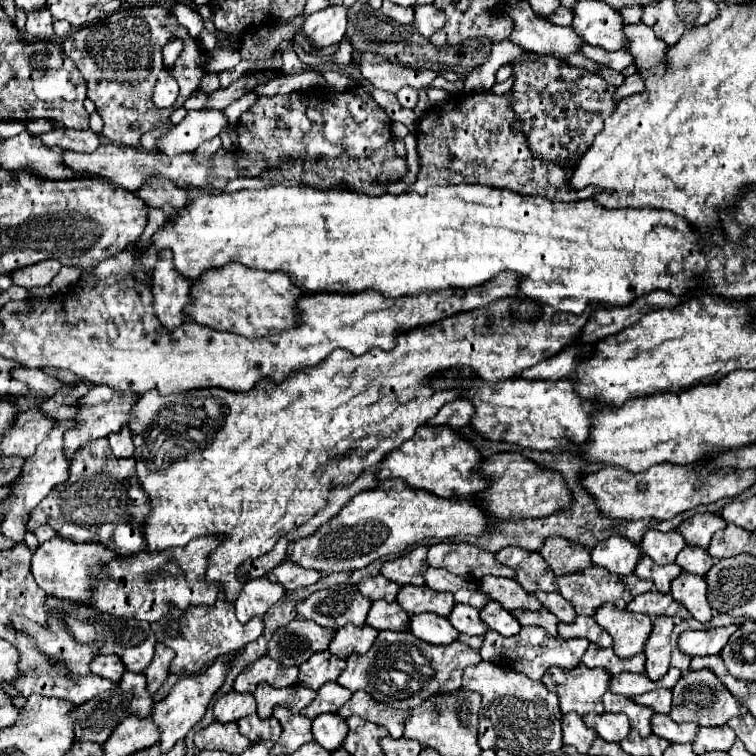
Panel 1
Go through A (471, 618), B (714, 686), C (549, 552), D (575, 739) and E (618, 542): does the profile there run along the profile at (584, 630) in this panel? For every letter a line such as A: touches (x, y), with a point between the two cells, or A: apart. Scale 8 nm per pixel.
A: apart
B: apart
C: apart
D: apart
E: apart

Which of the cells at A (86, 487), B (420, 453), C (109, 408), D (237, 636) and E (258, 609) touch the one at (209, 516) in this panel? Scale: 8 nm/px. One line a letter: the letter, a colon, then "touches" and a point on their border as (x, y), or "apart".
A: touches (148, 498)
B: touches (400, 444)
C: touches (130, 410)
D: touches (225, 598)
E: touches (239, 592)

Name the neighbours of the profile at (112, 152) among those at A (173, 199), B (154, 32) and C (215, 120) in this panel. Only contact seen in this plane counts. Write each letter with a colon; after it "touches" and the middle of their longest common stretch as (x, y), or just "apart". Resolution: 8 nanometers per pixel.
A: touches (154, 174)
B: touches (121, 144)
C: touches (172, 155)

